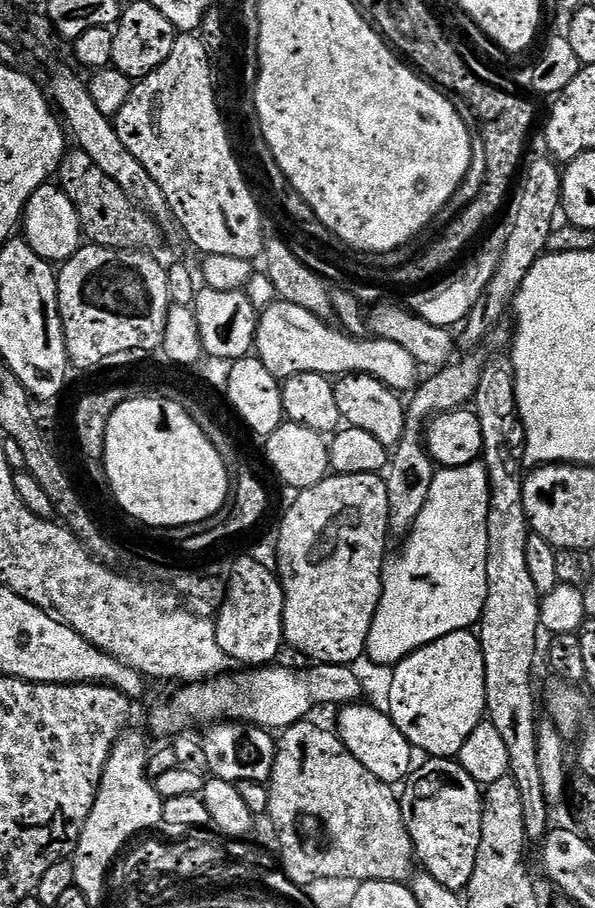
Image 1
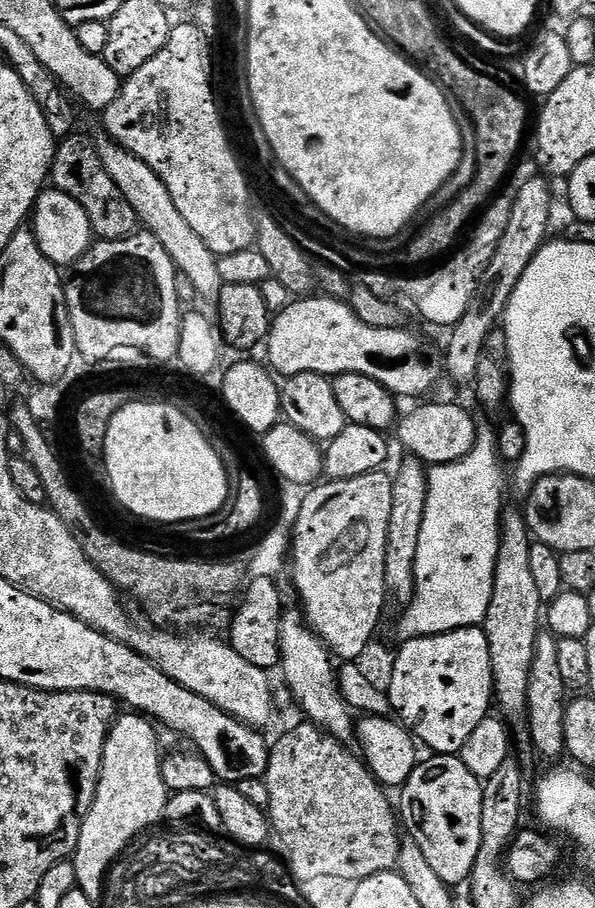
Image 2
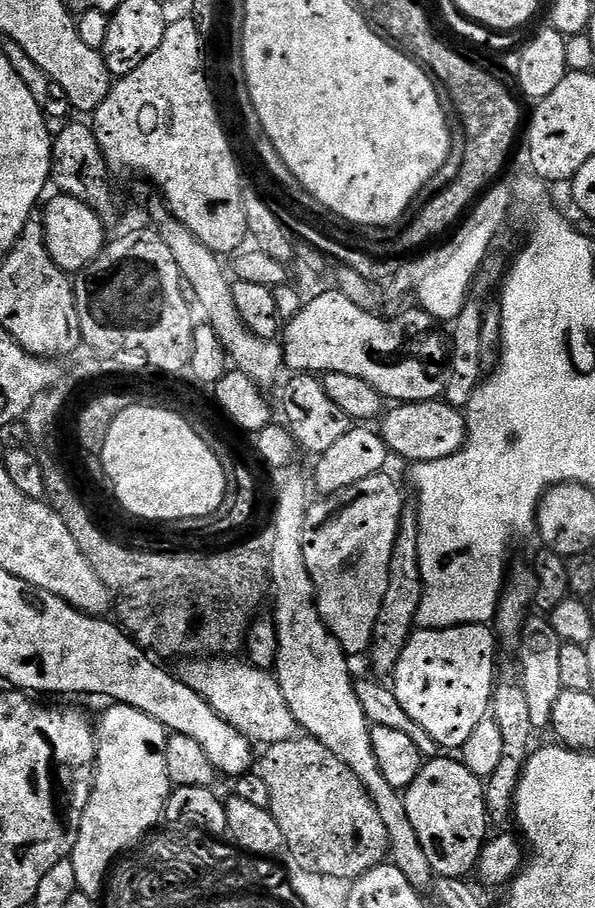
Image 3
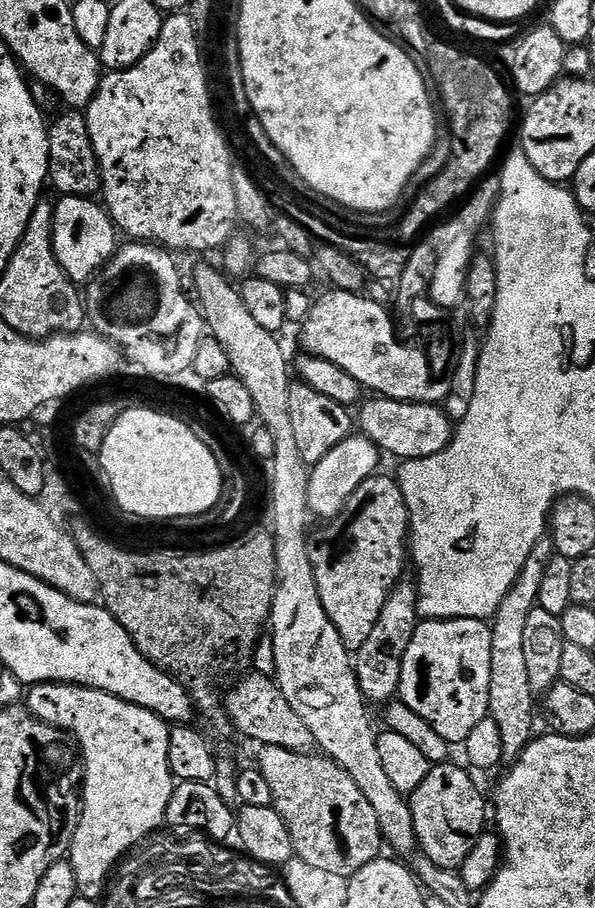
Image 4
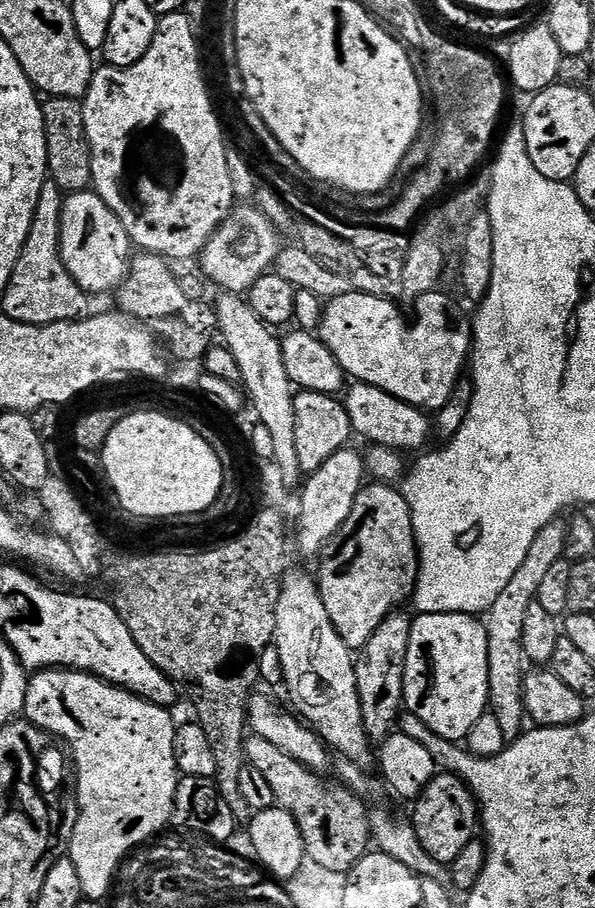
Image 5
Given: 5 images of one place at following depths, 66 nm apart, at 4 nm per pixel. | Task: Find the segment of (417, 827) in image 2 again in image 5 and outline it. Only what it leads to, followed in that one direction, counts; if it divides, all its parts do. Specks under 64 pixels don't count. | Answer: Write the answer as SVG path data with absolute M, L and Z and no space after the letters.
M441 771L424 787L423 794L415 801L416 809L410 813L410 819L417 830L418 839L426 853L438 862L451 866L454 858L462 854L462 849L477 839L478 805L472 791L459 776Z

